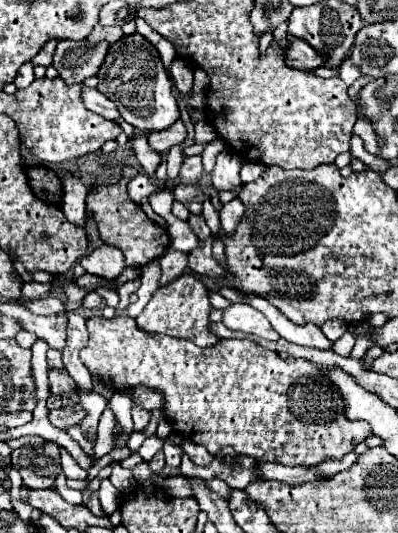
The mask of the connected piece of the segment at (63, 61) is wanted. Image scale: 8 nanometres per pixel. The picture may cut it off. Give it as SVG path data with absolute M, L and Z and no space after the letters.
M63 40L57 44L53 66L67 86L81 84L85 78L91 78L101 68L105 54L109 50L109 42L89 44L87 40Z

